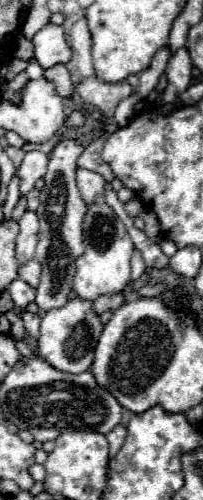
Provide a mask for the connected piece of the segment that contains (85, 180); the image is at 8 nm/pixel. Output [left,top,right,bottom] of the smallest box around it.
[77,170,105,204]

